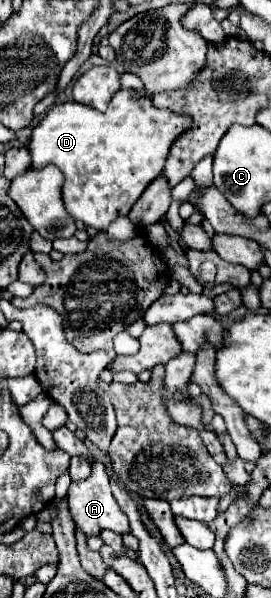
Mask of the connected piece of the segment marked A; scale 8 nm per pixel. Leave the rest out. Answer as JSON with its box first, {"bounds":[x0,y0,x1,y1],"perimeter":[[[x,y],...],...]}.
{"bounds":[69,462,129,536],"perimeter":[[[93,462],[93,470],[89,480],[81,480],[81,482],[71,482],[69,488],[69,510],[71,516],[77,524],[77,528],[81,528],[87,536],[97,536],[101,530],[113,530],[117,534],[127,534],[129,530],[129,520],[127,516],[121,512],[117,500],[111,494],[111,486],[109,486],[109,476],[105,472],[105,466],[101,462]]]}

